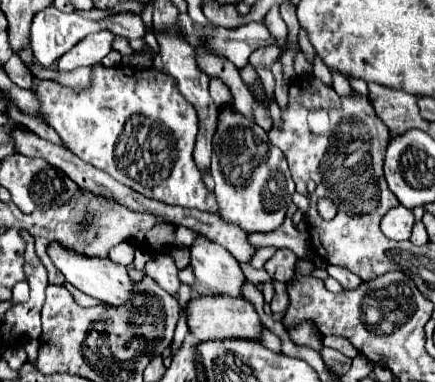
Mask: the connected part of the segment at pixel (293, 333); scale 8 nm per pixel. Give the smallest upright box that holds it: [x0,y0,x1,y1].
[290,321,322,349]

